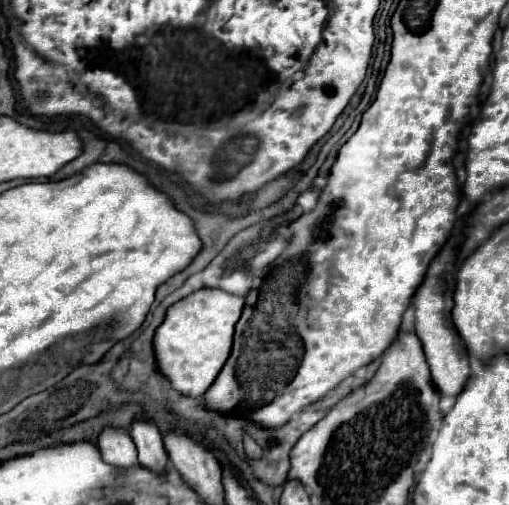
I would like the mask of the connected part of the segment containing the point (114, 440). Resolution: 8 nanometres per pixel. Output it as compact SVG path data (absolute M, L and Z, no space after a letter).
M104 427L98 435L98 447L106 463L126 469L138 461L136 445L132 443L132 437L126 429L116 427Z

